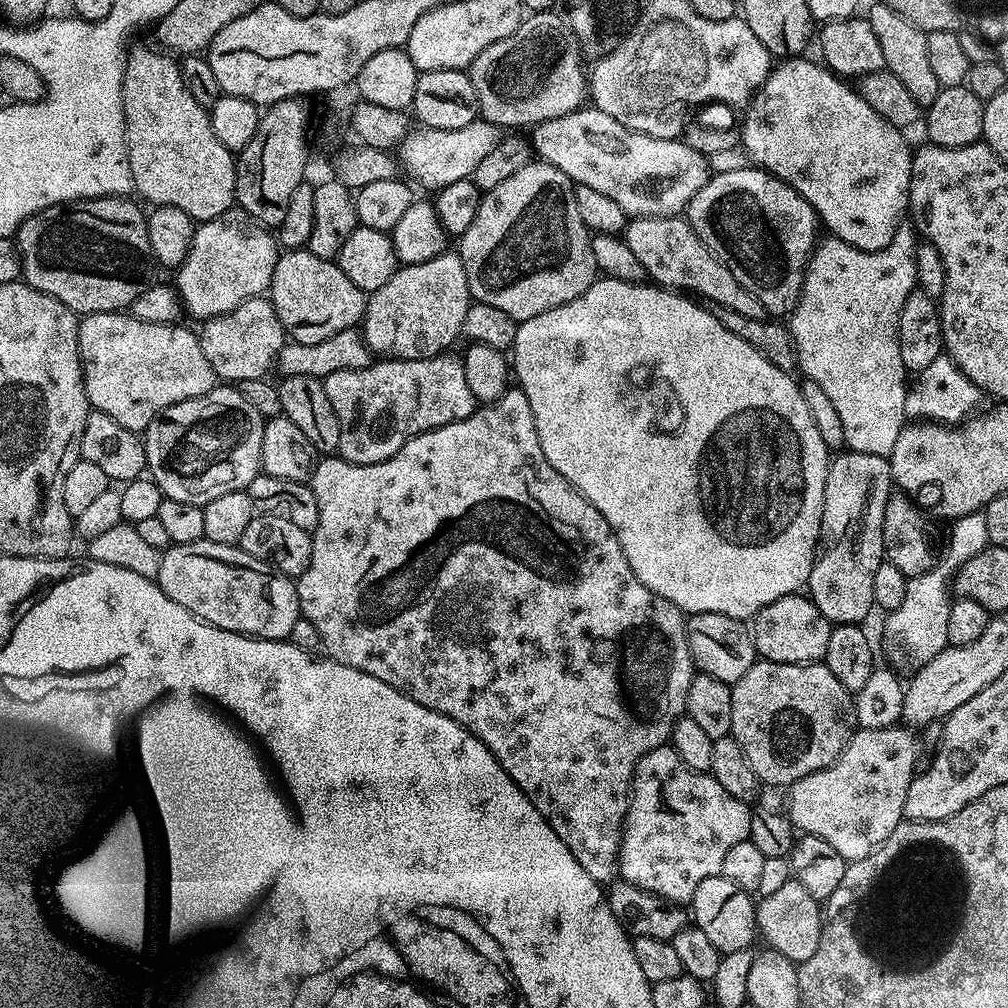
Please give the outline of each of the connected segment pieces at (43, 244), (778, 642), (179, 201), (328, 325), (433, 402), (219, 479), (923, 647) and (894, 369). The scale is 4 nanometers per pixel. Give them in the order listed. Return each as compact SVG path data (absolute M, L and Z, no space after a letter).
M103 196L97 200L74 200L70 204L55 204L46 210L42 210L38 214L34 214L30 218L26 218L26 222L22 222L22 226L16 231L14 237L16 251L20 254L20 271L22 273L23 283L29 284L32 288L42 290L54 298L58 298L58 302L62 302L71 312L77 314L118 312L131 309L132 303L138 298L138 294L142 294L142 290L146 290L154 283L154 276L152 276L154 261L152 259L152 251L150 250L148 218L145 209L142 210L139 206L141 207L141 205L132 198Z
M804 594L783 596L766 606L750 624L757 657L779 664L810 664L823 661L834 625Z
M140 48L136 56L127 57L124 65L124 138L128 142L132 186L135 195L141 201L149 200L149 205L178 206L178 210L186 210L192 220L213 220L236 204L236 161L233 152L222 146L214 135L208 117L209 109L194 102L194 94L184 88L180 64L172 61L171 55L168 56Z
M284 250L274 266L270 299L289 341L317 344L363 321L366 294L342 274L335 260L318 258L307 250Z
M441 354L420 360L381 359L369 368L338 370L323 377L326 398L338 414L339 455L351 464L373 464L393 456L410 438L461 420L476 411L478 401L466 386L459 355Z
M217 386L198 398L163 408L142 433L147 475L164 491L167 499L201 506L218 498L218 494L245 491L248 483L262 472L260 451L264 422L265 417L260 416L258 410L254 410L254 406L250 406L250 402L246 402L246 398L232 386Z
M983 511L971 512L969 516L961 516L955 521L952 533L947 533L946 547L936 565L926 574L911 577L906 586L906 598L898 610L887 613L884 624L884 636L888 644L896 652L905 652L912 666L930 662L934 654L949 647L946 638L946 621L950 619L950 581L954 570L960 568L965 561L976 556L982 549L989 547L986 534L986 518Z
M901 226L894 234L888 248L883 248L880 252L863 252L846 242L842 242L833 235L827 237L828 240L821 239L812 250L812 256L808 259L808 268L804 271L804 285L800 287L800 301L796 304L796 309L790 313L790 331L792 341L796 344L796 363L799 371L830 397L830 403L834 410L838 410L838 418L842 418L842 430L844 431L845 445L851 451L862 454L878 454L879 456L891 457L894 450L894 442L898 442L898 434L906 427L906 394L910 387L909 381L904 381L906 369L902 362L902 350L898 346L898 322L902 314L902 306L906 306L906 298L917 287L916 283L916 245L917 237L913 229L908 226Z

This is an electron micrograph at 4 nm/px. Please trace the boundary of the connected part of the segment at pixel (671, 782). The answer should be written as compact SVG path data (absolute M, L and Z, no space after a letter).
M671 746L655 748L650 750L650 754L646 754L636 764L636 773L632 775L632 795L628 802L628 816L624 820L624 831L620 838L620 859L618 861L619 879L630 882L634 886L638 886L647 892L653 892L654 895L660 896L663 900L671 900L674 904L683 905L685 902L691 901L694 890L698 890L698 886L702 882L706 882L706 878L720 875L722 870L722 862L726 859L726 854L737 843L748 839L750 834L750 818L753 809L749 805L743 804L738 798L732 797L731 794L712 777L711 772L699 772L690 766L686 766L686 762L682 762L682 758L677 754L676 749Z

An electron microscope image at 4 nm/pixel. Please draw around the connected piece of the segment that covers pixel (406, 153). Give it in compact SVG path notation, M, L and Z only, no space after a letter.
M477 118L458 130L438 130L416 126L409 131L398 145L398 164L409 181L421 184L424 188L439 190L450 186L450 182L469 179L472 171L490 154L492 147L502 138L497 125Z

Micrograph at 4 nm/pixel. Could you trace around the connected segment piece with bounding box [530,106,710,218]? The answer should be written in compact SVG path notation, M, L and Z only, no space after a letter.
M581 106L575 112L562 114L562 118L550 118L546 122L535 125L531 129L530 143L535 155L550 166L558 166L562 174L572 179L573 185L590 186L590 190L598 190L598 194L606 194L613 202L622 206L625 217L638 216L680 216L688 207L688 203L706 186L710 178L708 172L709 157L698 154L683 139L663 140L646 134L638 134L622 122L614 122L610 114L602 114L594 106Z

